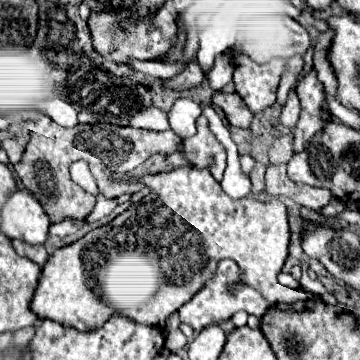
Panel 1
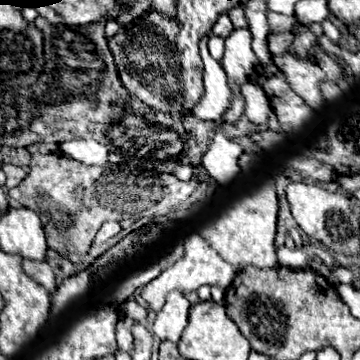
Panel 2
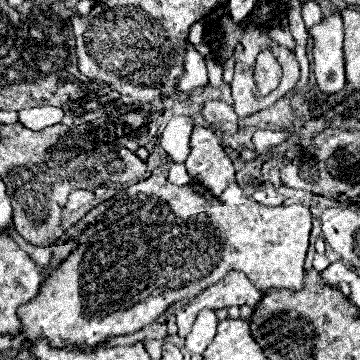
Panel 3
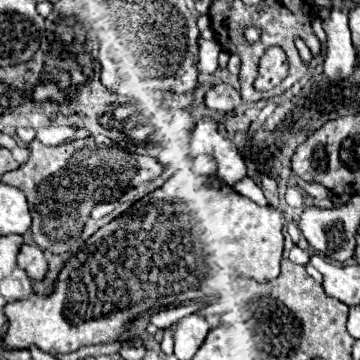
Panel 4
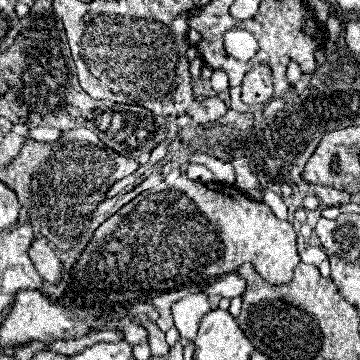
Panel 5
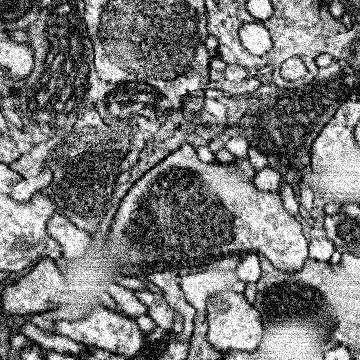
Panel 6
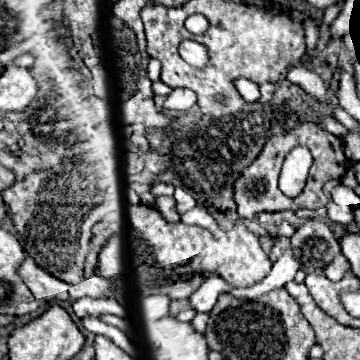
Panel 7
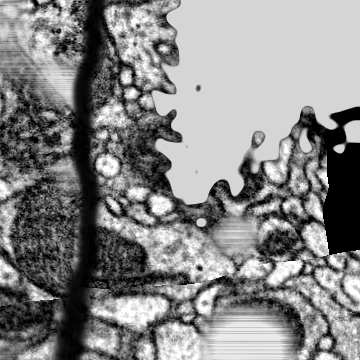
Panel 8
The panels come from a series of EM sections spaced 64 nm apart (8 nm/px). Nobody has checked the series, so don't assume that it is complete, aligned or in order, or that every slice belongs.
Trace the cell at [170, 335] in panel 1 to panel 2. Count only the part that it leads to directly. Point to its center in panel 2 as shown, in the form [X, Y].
[136, 312]

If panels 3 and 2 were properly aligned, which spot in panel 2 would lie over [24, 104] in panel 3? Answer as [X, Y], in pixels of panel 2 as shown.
[61, 140]

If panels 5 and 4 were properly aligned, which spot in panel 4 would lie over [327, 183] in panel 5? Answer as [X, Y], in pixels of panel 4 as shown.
[311, 179]

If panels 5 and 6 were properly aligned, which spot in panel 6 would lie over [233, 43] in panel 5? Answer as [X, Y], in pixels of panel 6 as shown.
[252, 37]

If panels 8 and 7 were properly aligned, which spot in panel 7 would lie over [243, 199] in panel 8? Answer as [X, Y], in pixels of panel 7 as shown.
[251, 206]

